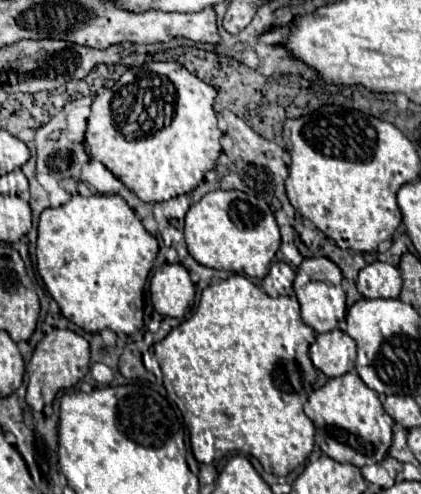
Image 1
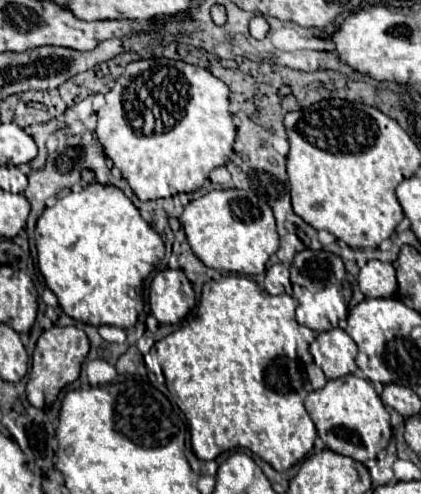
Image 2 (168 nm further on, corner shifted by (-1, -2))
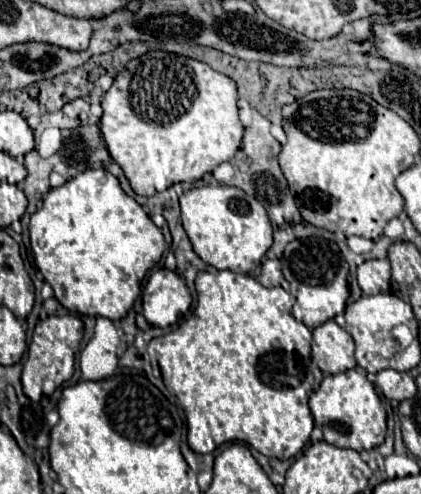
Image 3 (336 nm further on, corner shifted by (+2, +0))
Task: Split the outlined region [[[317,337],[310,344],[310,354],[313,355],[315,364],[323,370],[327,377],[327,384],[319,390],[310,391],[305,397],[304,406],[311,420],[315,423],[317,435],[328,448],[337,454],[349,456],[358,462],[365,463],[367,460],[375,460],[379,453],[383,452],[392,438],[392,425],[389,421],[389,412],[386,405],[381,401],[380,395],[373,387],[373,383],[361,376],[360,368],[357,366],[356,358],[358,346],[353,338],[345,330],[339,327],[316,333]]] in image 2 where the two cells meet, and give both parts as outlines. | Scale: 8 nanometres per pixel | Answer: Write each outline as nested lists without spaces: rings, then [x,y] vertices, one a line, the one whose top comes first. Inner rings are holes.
[[[335,327],[316,335],[310,344],[310,354],[327,379],[346,374],[361,375],[356,363],[358,346],[345,330]]]
[[[346,374],[327,379],[323,388],[310,391],[305,397],[304,406],[328,450],[365,463],[375,460],[387,448],[392,438],[392,425],[386,405],[373,385],[361,375]]]

